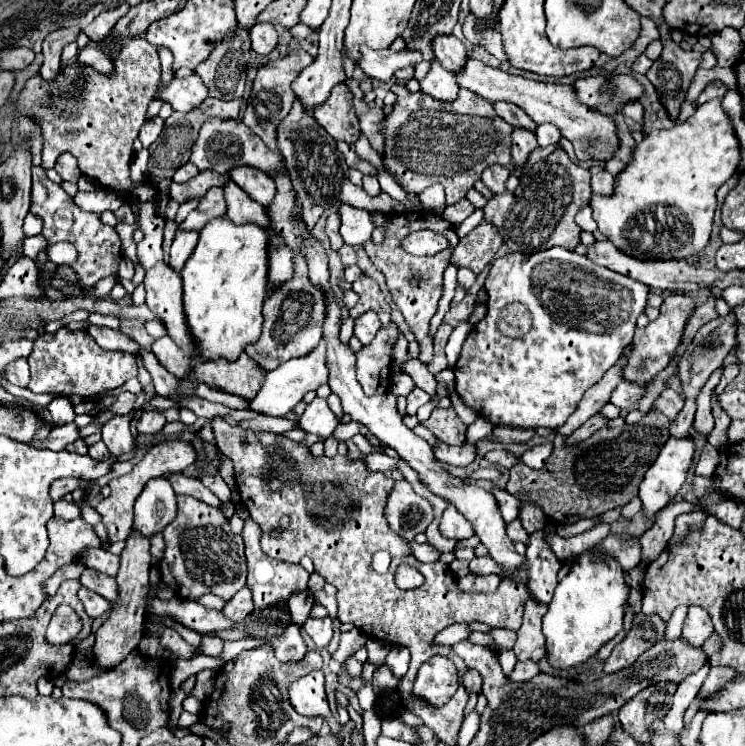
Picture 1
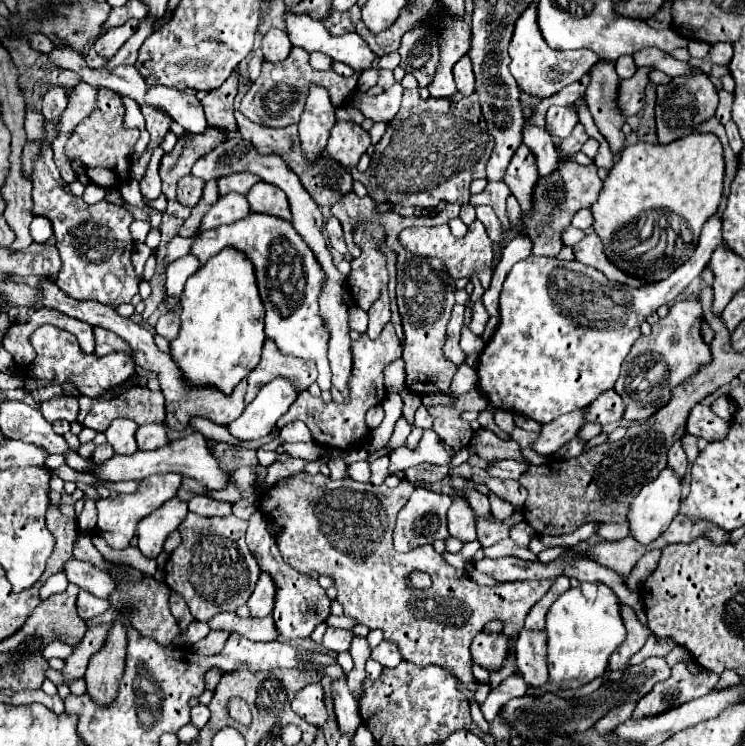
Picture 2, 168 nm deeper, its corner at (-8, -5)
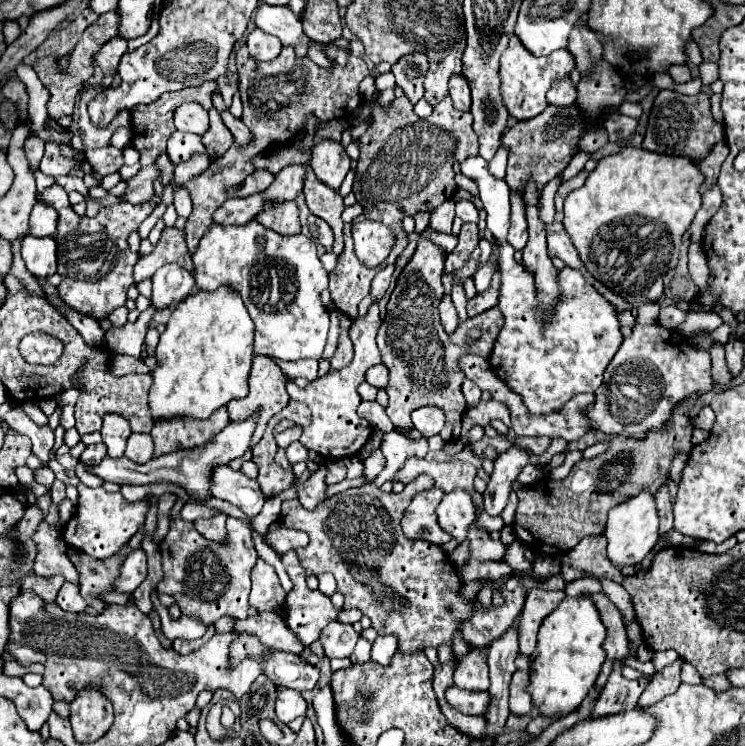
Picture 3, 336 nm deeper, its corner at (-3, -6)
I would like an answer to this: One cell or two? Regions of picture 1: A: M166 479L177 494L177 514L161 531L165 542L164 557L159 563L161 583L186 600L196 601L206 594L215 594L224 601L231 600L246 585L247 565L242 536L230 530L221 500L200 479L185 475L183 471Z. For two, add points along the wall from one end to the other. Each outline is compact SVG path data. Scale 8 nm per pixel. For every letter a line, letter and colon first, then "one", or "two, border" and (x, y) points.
A: two, border (177, 495), (191, 495), (201, 502), (220, 507)

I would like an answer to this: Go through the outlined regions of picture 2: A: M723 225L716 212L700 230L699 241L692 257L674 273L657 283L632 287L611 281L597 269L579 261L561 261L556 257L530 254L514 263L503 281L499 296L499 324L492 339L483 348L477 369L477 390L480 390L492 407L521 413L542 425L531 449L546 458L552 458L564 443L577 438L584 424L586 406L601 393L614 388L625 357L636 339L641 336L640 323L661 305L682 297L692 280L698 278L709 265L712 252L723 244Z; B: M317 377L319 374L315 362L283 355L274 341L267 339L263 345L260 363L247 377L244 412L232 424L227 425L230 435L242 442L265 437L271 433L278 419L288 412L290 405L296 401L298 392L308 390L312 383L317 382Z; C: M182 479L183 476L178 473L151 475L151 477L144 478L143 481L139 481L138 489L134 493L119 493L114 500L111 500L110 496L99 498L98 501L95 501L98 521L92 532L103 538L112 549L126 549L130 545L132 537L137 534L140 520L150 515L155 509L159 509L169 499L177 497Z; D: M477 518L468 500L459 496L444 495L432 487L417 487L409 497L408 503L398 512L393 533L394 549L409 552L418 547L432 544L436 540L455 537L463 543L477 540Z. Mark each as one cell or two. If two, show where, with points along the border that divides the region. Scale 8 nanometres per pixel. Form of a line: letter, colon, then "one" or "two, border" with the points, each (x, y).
A: two, border (584, 409), (578, 408), (561, 414), (542, 425)
B: two, border (298, 391), (286, 378), (277, 377), (268, 381), (245, 406)
C: one
D: two, border (452, 497), (446, 511), (446, 528), (450, 535)

